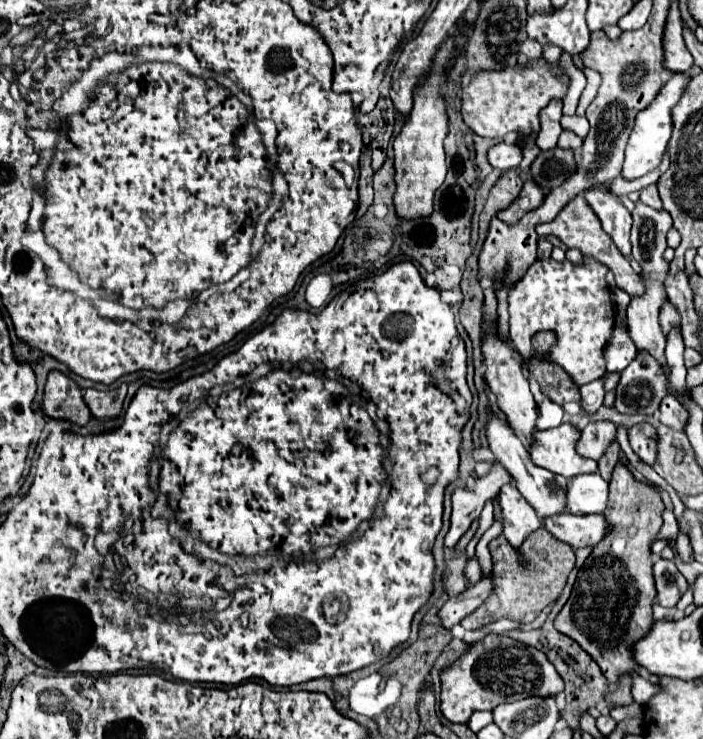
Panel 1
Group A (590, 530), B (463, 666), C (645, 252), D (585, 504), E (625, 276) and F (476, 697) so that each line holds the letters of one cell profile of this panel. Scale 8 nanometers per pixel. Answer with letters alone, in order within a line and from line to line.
A
B F
C
D
E

